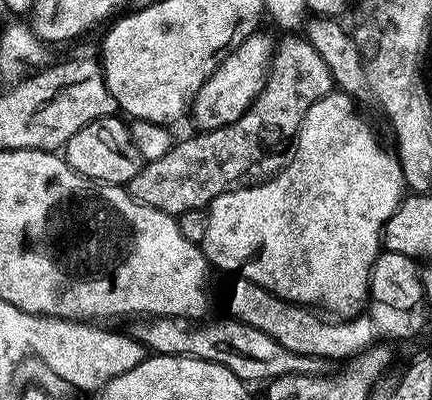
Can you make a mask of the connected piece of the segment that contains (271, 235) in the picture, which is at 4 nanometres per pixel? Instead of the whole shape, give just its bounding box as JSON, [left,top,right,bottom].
[203,94,407,318]

